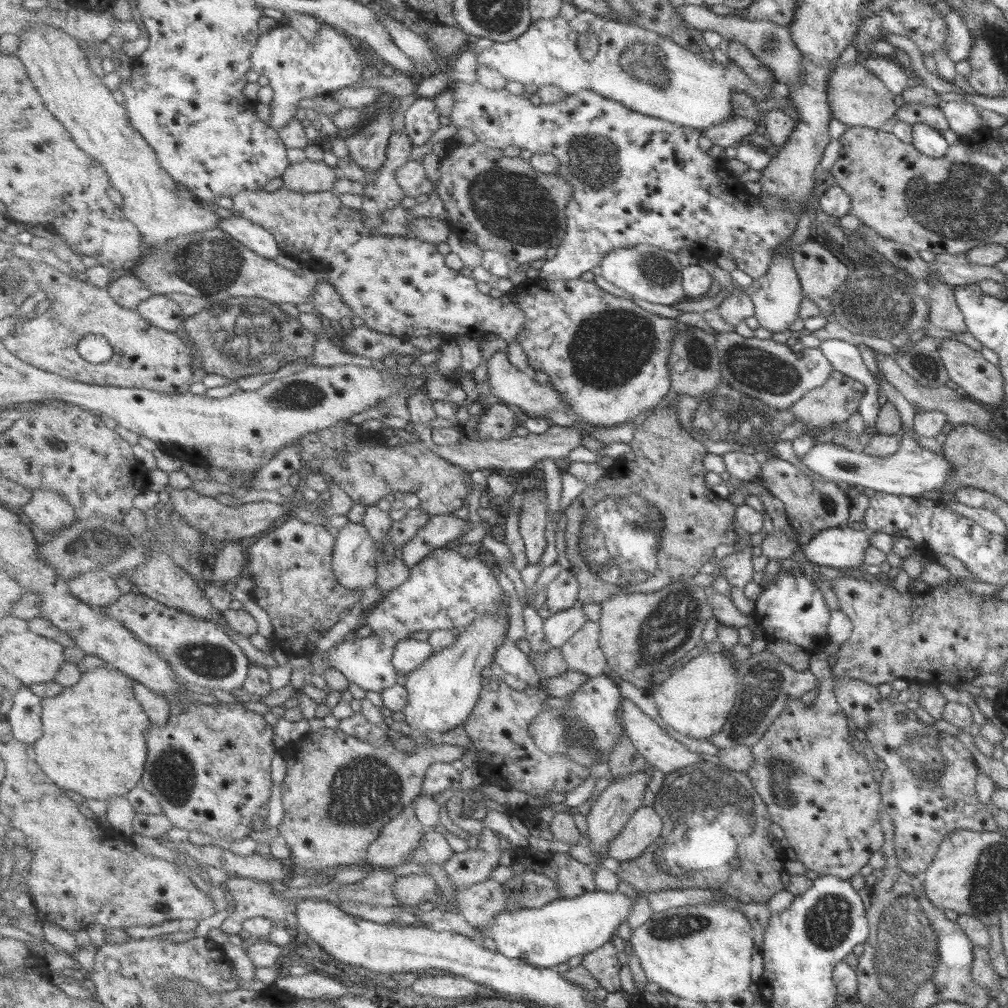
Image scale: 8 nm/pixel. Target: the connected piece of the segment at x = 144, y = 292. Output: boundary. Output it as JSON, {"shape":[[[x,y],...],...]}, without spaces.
{"shape":[[[132,273],[114,279],[109,291],[122,306],[135,311],[145,300],[154,296],[154,292],[148,288],[148,285]]]}

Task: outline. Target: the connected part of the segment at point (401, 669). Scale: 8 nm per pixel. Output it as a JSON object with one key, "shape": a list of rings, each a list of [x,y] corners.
{"shape":[[[408,638],[397,644],[393,662],[398,673],[408,678],[414,671],[425,666],[436,652],[429,641]]]}

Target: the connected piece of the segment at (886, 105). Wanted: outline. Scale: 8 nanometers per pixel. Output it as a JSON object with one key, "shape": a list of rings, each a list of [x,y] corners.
{"shape":[[[860,60],[854,66],[838,65],[832,70],[827,82],[827,95],[832,119],[838,120],[842,127],[862,126],[874,130],[888,130],[890,120],[894,118],[897,110],[895,94]]]}

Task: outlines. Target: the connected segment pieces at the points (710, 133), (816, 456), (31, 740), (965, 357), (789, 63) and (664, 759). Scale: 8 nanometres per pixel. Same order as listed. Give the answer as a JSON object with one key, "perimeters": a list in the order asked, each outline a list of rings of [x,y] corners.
{"perimeters":[[[[734,114],[725,122],[718,123],[702,131],[702,136],[706,136],[714,145],[726,149],[736,147],[744,137],[761,131],[761,127],[757,122]]],[[[886,379],[880,381],[879,384],[887,402],[897,408],[903,422],[901,427],[902,439],[899,449],[894,454],[885,457],[864,454],[862,450],[854,451],[850,448],[844,448],[833,437],[828,437],[815,440],[815,445],[810,451],[798,458],[810,470],[823,476],[827,481],[836,484],[846,482],[846,484],[855,486],[860,490],[872,488],[878,492],[910,497],[920,496],[924,492],[938,491],[951,478],[951,474],[953,474],[952,465],[943,454],[937,454],[918,445],[918,442],[911,435],[911,432],[914,431],[915,407]]],[[[29,685],[24,686],[13,697],[14,705],[7,719],[10,721],[13,736],[20,742],[35,749],[38,740],[44,737],[43,721],[44,699]]],[[[938,339],[939,353],[947,370],[949,379],[959,386],[959,390],[970,400],[974,400],[987,409],[1000,406],[1004,398],[1004,377],[999,366],[982,357],[982,353],[955,339]]],[[[683,4],[677,7],[679,15],[698,30],[713,30],[726,40],[737,40],[743,44],[760,61],[763,62],[775,76],[776,82],[784,84],[799,84],[801,82],[801,62],[803,54],[792,40],[787,26],[776,24],[769,20],[746,20],[732,15],[718,15],[713,10],[696,4]]],[[[623,697],[623,710],[626,732],[632,738],[632,741],[637,744],[642,754],[649,760],[650,765],[654,765],[655,768],[663,770],[669,775],[687,766],[696,766],[703,760],[697,751],[692,752],[686,744],[682,744],[680,740],[670,736],[652,716],[645,714],[644,710],[632,700]]]]}

